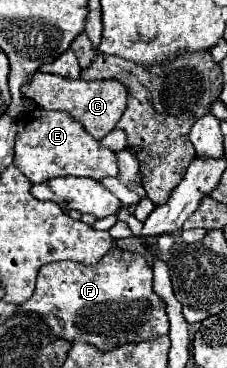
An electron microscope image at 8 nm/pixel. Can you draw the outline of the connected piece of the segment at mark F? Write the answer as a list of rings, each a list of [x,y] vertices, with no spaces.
[[[111,248],[105,258],[93,266],[83,266],[79,262],[53,262],[43,266],[37,276],[35,294],[17,308],[17,314],[37,314],[49,326],[51,336],[67,338],[71,344],[91,344],[99,352],[109,352],[123,344],[145,342],[169,332],[165,302],[153,290],[151,266],[141,254],[121,248]]]

